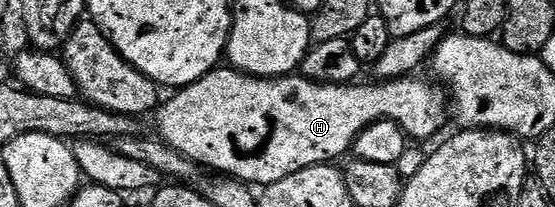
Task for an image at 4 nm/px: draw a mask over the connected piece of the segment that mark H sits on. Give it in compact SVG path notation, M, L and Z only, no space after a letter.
M235 68L224 69L212 70L194 84L177 89L173 93L176 95L155 111L154 119L160 129L159 137L175 150L201 167L209 166L212 172L219 172L256 188L272 186L307 166L331 163L336 160L332 158L339 154L347 150L349 153L357 136L375 122L397 122L412 140L432 138L447 124L448 118L450 122L450 98L445 87L435 81L427 82L421 76L380 80L375 83L377 86L335 86L311 82L303 76L258 78Z

